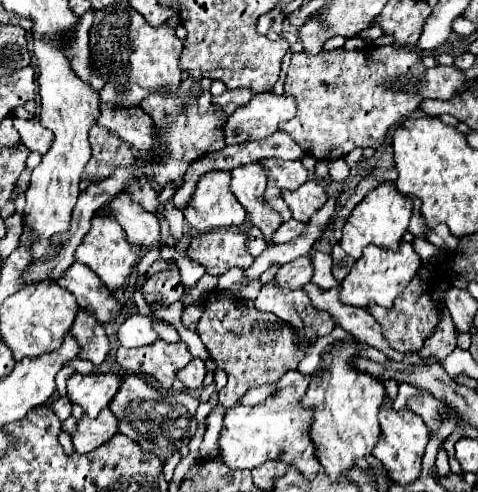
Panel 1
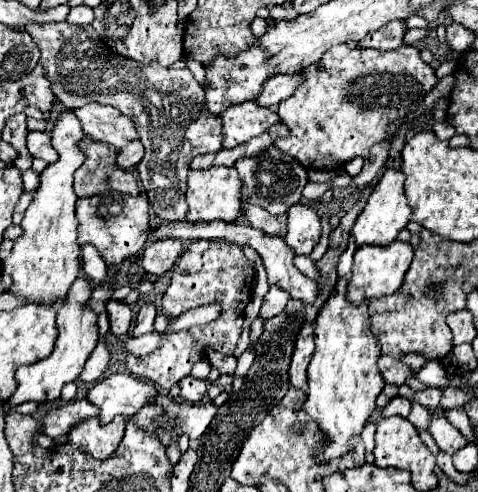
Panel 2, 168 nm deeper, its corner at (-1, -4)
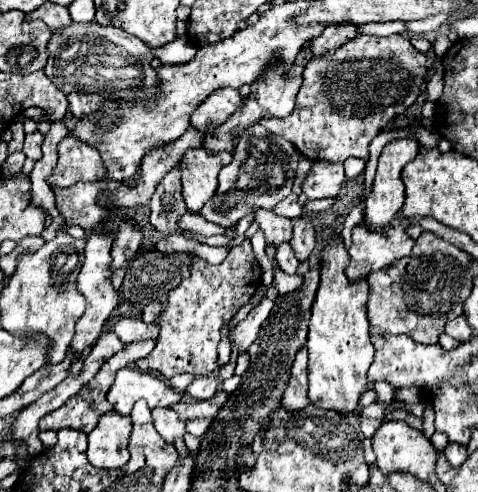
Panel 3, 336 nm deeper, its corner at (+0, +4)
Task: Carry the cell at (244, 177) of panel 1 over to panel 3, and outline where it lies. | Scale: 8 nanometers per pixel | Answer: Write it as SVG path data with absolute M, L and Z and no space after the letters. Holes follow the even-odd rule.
M260 208L256 212L256 222L260 230L266 234L266 242L278 246L282 242L290 242L292 238L292 222L288 218L278 218L272 210Z

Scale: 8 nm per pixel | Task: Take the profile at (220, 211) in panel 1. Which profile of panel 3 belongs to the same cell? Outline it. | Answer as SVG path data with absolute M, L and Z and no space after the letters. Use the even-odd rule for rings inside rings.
M194 148L182 154L182 196L188 212L198 212L210 200L218 186L218 172L230 164L230 152L212 154L206 148Z

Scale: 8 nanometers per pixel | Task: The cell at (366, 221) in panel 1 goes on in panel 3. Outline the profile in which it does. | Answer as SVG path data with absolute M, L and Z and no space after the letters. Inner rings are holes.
M414 138L394 140L382 150L378 170L376 170L376 178L374 178L374 186L372 186L370 196L366 198L366 220L370 222L372 228L386 226L396 216L396 212L402 208L402 204L404 204L404 184L402 184L400 174L402 174L402 168L410 160L414 160L418 152L420 152L420 146L418 146L418 140L414 140Z

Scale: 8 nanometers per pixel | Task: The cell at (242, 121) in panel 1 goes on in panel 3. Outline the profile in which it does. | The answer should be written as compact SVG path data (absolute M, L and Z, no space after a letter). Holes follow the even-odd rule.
M220 88L220 90L212 92L212 96L208 96L208 100L204 100L204 104L200 104L200 108L196 108L196 112L192 112L192 124L198 130L210 134L220 124L224 124L236 112L236 108L240 104L242 104L242 98L240 98L238 90Z

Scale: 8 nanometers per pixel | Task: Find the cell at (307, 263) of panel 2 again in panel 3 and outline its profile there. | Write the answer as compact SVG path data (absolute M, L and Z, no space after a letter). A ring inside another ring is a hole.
M280 244L280 246L276 248L276 262L278 262L278 266L280 266L286 274L294 274L296 268L298 268L298 264L300 264L300 262L296 260L290 244Z

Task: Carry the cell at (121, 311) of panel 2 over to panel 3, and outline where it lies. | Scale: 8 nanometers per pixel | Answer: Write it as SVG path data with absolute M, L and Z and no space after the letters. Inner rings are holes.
M118 318L118 322L114 324L114 332L124 344L136 342L136 340L154 340L156 342L160 326L144 324L142 320L132 320L132 318Z

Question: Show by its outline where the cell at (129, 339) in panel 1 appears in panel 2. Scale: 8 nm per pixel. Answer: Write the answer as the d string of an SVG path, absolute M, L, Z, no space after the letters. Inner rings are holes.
M145 304L141 306L137 318L135 318L135 328L131 332L131 336L141 336L141 334L147 334L153 330L153 322L155 322L155 306L153 304Z

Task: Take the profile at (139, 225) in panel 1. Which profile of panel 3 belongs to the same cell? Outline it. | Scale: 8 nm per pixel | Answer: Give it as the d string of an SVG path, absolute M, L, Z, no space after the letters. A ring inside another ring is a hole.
M278 270L276 276L274 276L274 286L278 288L280 294L294 292L296 288L300 288L300 284L302 284L302 278L296 276L296 274L294 274L294 276L288 276L288 274L284 274L282 270Z

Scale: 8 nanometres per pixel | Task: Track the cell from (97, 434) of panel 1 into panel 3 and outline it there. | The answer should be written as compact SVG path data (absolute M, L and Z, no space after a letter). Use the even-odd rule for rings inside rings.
M108 412L100 418L98 426L88 434L88 460L96 468L122 468L128 458L128 440L132 432L130 416Z

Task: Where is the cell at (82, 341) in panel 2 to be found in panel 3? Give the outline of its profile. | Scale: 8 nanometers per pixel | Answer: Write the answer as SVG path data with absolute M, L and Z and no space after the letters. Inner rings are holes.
M92 234L86 240L84 266L82 266L82 270L78 274L78 288L86 296L88 304L86 304L84 316L76 322L76 334L74 334L74 340L70 342L70 348L74 352L86 350L90 344L94 344L100 338L108 314L118 306L118 294L116 294L116 290L112 286L112 280L110 280L112 268L108 268L108 264L112 264L112 258L110 258L112 242L114 242L114 236L98 236L98 234Z

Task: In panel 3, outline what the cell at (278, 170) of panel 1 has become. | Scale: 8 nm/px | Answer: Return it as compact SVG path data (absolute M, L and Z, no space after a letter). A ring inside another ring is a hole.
M260 124L248 126L240 134L240 142L232 154L232 162L220 170L216 196L212 196L212 200L208 200L208 204L204 204L198 214L204 216L208 222L232 226L258 208L274 208L292 192L298 158L300 154L296 152L296 148L282 136L268 132Z

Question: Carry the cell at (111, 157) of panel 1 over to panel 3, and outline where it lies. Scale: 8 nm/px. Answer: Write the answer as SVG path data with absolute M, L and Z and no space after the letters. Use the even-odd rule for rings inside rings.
M66 136L58 144L58 164L46 182L52 186L70 186L100 178L104 178L104 164L96 148L80 142L74 136Z

